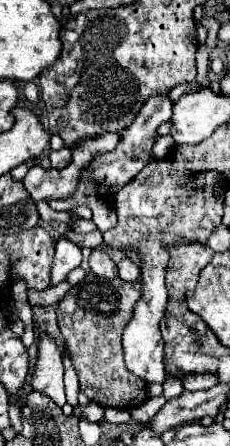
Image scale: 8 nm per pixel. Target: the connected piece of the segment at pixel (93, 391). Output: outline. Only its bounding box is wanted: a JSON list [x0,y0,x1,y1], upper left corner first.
[56,274,148,408]

